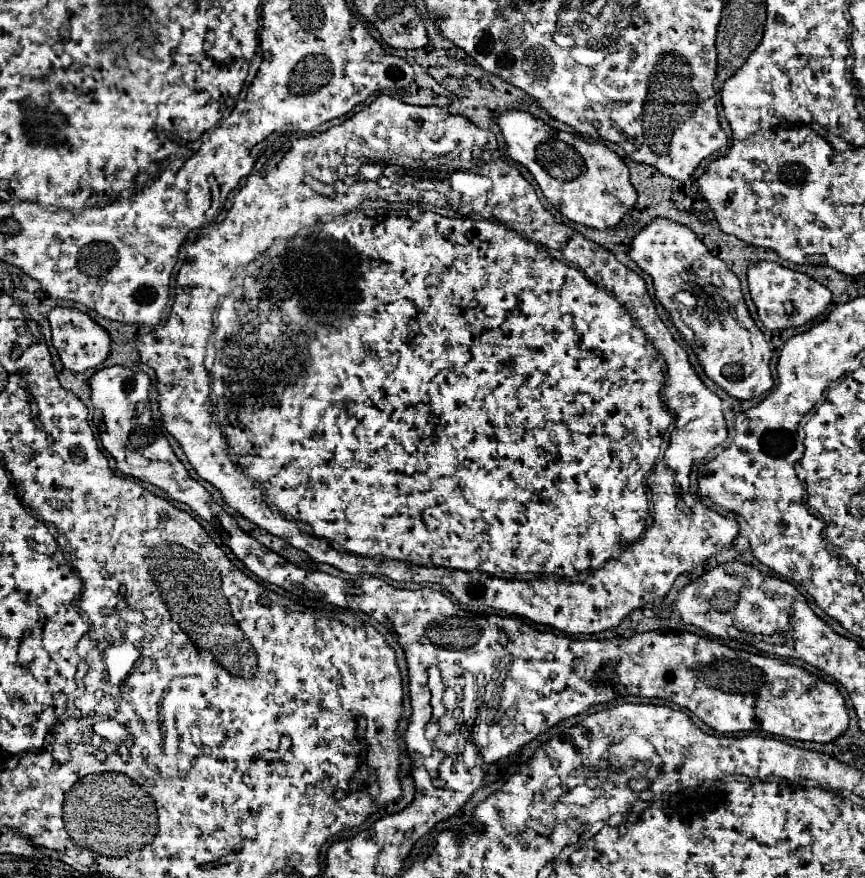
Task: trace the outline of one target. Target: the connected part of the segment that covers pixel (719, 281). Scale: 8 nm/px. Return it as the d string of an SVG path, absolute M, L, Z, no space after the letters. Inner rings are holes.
M654 219L634 237L628 257L654 279L658 301L670 313L678 331L698 355L702 369L716 385L736 399L758 397L774 385L768 367L772 353L762 331L748 313L738 277L722 259L708 251L694 231L670 219ZM678 291L692 293L698 307L702 307L702 313L678 303L674 299Z

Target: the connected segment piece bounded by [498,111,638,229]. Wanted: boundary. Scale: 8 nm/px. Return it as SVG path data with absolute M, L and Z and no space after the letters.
M506 111L506 113L502 113L498 125L500 125L500 131L506 139L508 155L516 163L524 165L534 175L544 197L570 221L592 227L592 229L610 229L610 227L618 225L618 221L636 203L638 195L630 183L630 171L628 171L626 163L614 151L610 151L606 145L588 143L584 139L578 139L572 133L556 131L556 129L548 127L542 119L538 119L526 111Z

